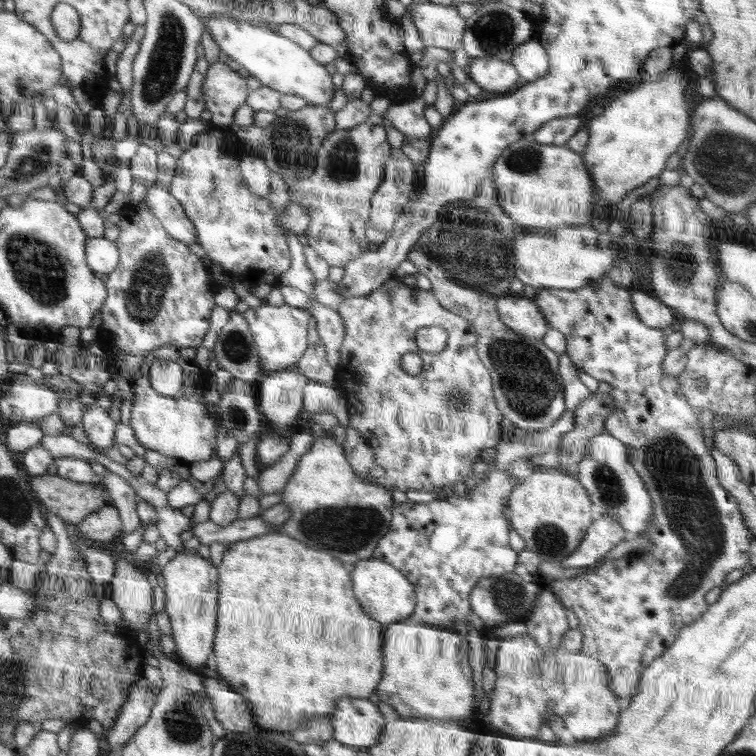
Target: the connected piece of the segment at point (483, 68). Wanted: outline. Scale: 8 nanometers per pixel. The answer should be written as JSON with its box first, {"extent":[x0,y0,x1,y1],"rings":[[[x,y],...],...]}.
{"extent":[469,57,520,92],"rings":[[[496,57],[471,58],[469,67],[469,78],[484,90],[508,92],[520,80],[518,71],[510,61]]]}

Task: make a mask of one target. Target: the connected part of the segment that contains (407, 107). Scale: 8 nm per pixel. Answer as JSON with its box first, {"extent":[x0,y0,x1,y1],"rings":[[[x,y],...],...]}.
{"extent":[386,96,435,138],"rings":[[[419,96],[413,101],[391,103],[386,117],[390,120],[390,124],[406,137],[424,138],[425,136],[432,136],[435,132],[435,129],[430,127],[424,118],[426,107],[424,99]]]}

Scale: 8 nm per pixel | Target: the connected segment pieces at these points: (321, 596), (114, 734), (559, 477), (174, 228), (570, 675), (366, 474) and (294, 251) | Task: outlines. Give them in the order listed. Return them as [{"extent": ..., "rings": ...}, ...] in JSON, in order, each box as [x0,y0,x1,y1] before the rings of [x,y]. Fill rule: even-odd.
[{"extent":[213,530,385,738],"rings":[[[280,530],[270,532],[268,534],[241,540],[228,546],[228,550],[224,553],[224,557],[217,566],[219,595],[217,604],[217,629],[213,641],[213,651],[217,660],[217,672],[219,676],[228,678],[228,686],[232,691],[241,694],[249,704],[253,711],[253,721],[264,728],[279,730],[286,732],[294,738],[294,731],[306,730],[312,728],[316,722],[328,718],[331,724],[332,712],[336,708],[338,700],[344,697],[352,698],[370,698],[376,692],[376,686],[380,682],[383,673],[383,642],[382,634],[385,626],[370,618],[363,608],[358,604],[355,597],[352,580],[348,570],[344,568],[344,564],[340,560],[336,560],[334,556],[320,552],[320,550],[312,550],[306,544],[294,540],[291,536],[282,533]]]},{"extent":[106,677,158,754],"rings":[[[144,677],[130,686],[126,702],[122,705],[114,726],[106,732],[113,752],[118,754],[135,730],[147,721],[158,697],[152,688],[152,683]]]},{"extent":[508,468,595,562],"rings":[[[541,468],[540,470],[534,470],[534,472],[524,479],[524,481],[518,481],[515,488],[511,491],[511,494],[508,498],[508,516],[509,522],[511,522],[511,526],[513,529],[525,540],[525,548],[528,550],[532,550],[532,552],[536,552],[538,556],[540,556],[541,561],[548,561],[548,562],[560,562],[564,560],[567,556],[570,556],[577,548],[578,545],[581,543],[581,540],[584,540],[586,536],[586,531],[588,527],[592,524],[593,519],[595,517],[595,513],[593,511],[593,505],[590,501],[589,495],[587,494],[586,490],[583,488],[582,484],[579,483],[579,480],[574,478],[574,476],[570,475],[570,473],[562,470],[561,468]]]},{"extent":[143,182,197,245],"rings":[[[157,182],[148,183],[143,202],[150,208],[150,212],[157,217],[164,230],[174,240],[187,245],[197,242],[194,224],[187,219],[182,205],[170,194],[166,188]]]},{"extent":[480,634,620,741],"rings":[[[528,634],[500,641],[496,655],[497,677],[493,690],[489,693],[490,708],[486,715],[480,716],[491,732],[511,737],[535,738],[542,723],[548,723],[550,714],[560,716],[565,728],[570,730],[577,741],[596,740],[608,736],[616,728],[620,717],[618,697],[609,689],[607,668],[601,662],[583,652],[568,652],[561,647],[547,652]]]},{"extent":[335,276,503,493],"rings":[[[398,276],[391,277],[366,296],[345,298],[337,311],[345,324],[345,337],[340,347],[340,372],[335,389],[340,390],[340,395],[348,405],[349,424],[346,427],[346,441],[343,442],[343,451],[355,473],[367,482],[382,485],[390,492],[400,490],[404,493],[408,490],[436,492],[446,486],[452,487],[456,482],[464,482],[466,477],[476,477],[472,465],[482,459],[480,453],[483,449],[495,448],[500,442],[503,415],[496,408],[490,373],[478,357],[476,348],[478,335],[471,322],[446,310],[430,290],[419,289],[410,280]],[[408,352],[418,354],[423,362],[422,372],[416,376],[406,374],[401,368],[402,357]]]},{"extent":[278,232,317,300],"rings":[[[286,232],[288,250],[291,254],[290,268],[282,274],[278,285],[286,285],[305,292],[308,298],[315,300],[313,293],[317,278],[310,272],[305,263],[304,245],[298,241],[294,233]]]}]

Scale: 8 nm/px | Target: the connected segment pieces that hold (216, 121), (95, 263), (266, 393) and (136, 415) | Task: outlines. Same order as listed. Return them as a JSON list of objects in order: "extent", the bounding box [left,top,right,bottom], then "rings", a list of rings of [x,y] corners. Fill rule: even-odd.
[{"extent":[202,60,250,128],"rings":[[[217,60],[214,64],[209,65],[202,90],[205,98],[205,108],[210,110],[210,114],[212,114],[210,121],[212,127],[228,128],[234,123],[234,113],[245,102],[250,92],[246,84],[247,79],[222,61]]]},{"extent":[85,238,119,274],"rings":[[[88,238],[85,244],[87,265],[94,271],[108,274],[119,263],[119,250],[107,238]]]},{"extent":[256,365,308,434],"rings":[[[296,365],[272,372],[256,383],[260,414],[278,434],[290,432],[298,412],[303,410],[303,391],[308,378],[298,372]]]},{"extent":[130,345,216,464],"rings":[[[162,345],[152,352],[148,352],[142,359],[140,375],[134,381],[133,405],[130,426],[138,442],[146,449],[172,456],[185,461],[186,464],[194,464],[200,461],[208,461],[216,450],[216,422],[209,414],[208,406],[200,404],[192,398],[156,398],[156,391],[150,383],[149,368],[155,362],[176,362],[184,372],[188,374],[192,382],[199,382],[201,368],[194,363],[182,360],[179,348],[174,345]],[[184,400],[184,410],[182,410]],[[190,402],[190,408],[186,408]]]}]

